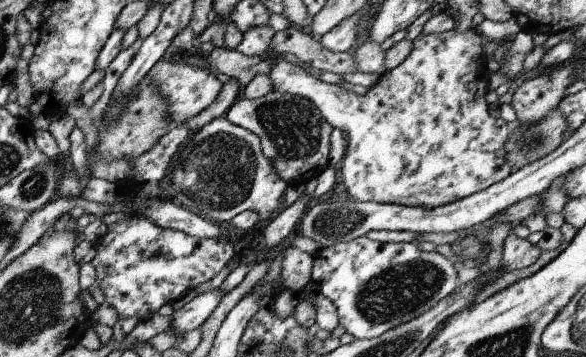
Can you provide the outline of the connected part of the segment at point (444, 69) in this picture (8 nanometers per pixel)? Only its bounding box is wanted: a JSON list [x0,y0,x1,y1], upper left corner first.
[235,26,511,208]

